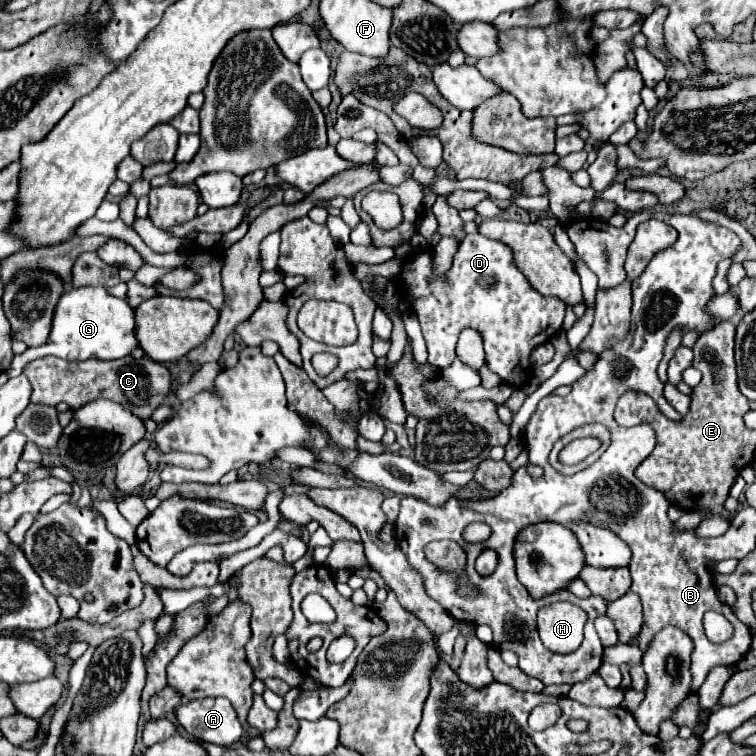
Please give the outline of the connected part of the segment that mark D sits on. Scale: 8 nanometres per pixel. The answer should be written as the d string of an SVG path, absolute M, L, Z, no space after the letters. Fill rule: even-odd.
M471 233L459 243L459 249L453 257L453 265L443 275L435 275L433 271L433 249L425 247L419 253L413 251L403 263L403 269L397 277L397 287L407 297L413 313L419 319L425 345L427 345L427 353L429 353L429 363L433 367L441 369L441 363L453 363L456 358L456 345L460 332L463 329L475 329L483 337L485 361L489 369L495 375L499 375L505 385L513 385L513 387L521 387L529 379L525 369L529 369L531 373L531 361L529 361L531 351L537 345L549 341L561 329L561 323L565 317L565 303L555 297L539 295L527 283L525 275L515 267L513 253L507 245L487 239L479 233Z

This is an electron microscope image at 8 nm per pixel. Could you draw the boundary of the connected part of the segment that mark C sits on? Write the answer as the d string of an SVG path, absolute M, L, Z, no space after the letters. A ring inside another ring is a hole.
M41 357L31 361L23 373L33 385L33 395L31 403L41 403L41 405L57 405L59 401L65 401L71 409L79 409L95 399L111 399L115 403L121 403L127 411L141 419L151 419L153 411L173 393L171 389L171 373L165 365L143 357L143 359L133 359L123 357L115 361L99 361L99 359L89 359L85 363L75 363L75 361L63 361L55 357Z

